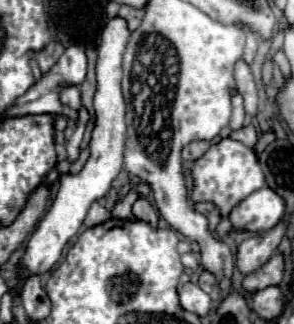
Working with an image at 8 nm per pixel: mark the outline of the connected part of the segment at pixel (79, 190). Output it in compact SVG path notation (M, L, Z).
M115 17L103 29L103 39L99 45L99 59L97 59L97 93L95 93L95 113L97 123L91 137L91 157L81 173L61 177L59 193L47 211L47 215L39 221L37 229L33 231L31 241L27 243L27 251L21 261L21 277L27 273L45 273L49 271L61 257L63 247L67 241L79 233L83 219L91 207L91 203L103 199L111 183L117 179L119 171L123 169L123 145L125 145L125 103L121 93L121 59L123 51L129 41L129 29L125 19Z

